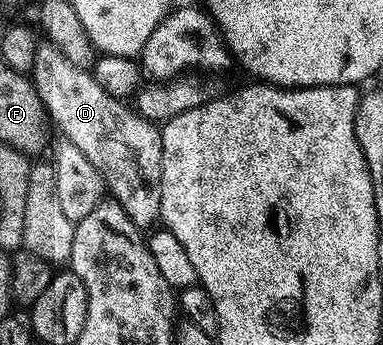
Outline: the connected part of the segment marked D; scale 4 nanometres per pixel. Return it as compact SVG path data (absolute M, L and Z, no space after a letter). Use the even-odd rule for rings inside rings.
M49 42L38 45L32 83L46 107L51 125L66 135L70 143L67 145L96 166L109 195L117 200L136 227L153 229L162 215L162 133L159 125L145 120L131 105L130 109L126 100L108 94L108 90L94 80L93 71L68 62L62 51Z

